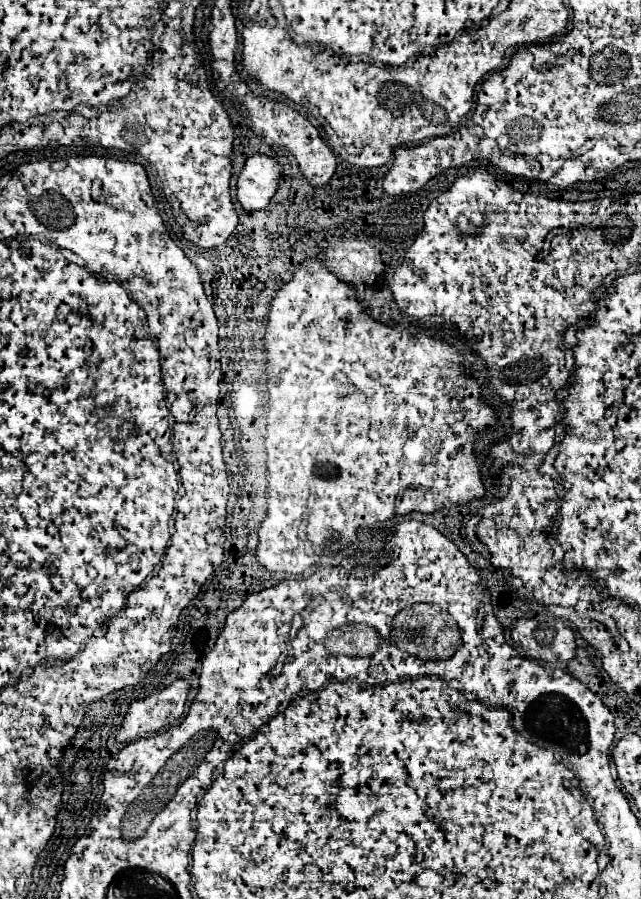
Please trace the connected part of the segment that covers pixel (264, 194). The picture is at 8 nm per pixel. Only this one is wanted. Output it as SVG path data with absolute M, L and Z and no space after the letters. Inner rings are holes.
M252 155L238 175L236 199L246 211L264 209L280 179L280 165L266 155Z

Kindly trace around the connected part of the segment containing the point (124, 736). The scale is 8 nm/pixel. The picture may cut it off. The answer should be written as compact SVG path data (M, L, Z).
M176 679L168 687L146 699L130 701L128 717L124 717L120 725L120 743L130 743L132 739L156 733L178 721L184 713L188 687L188 681Z

